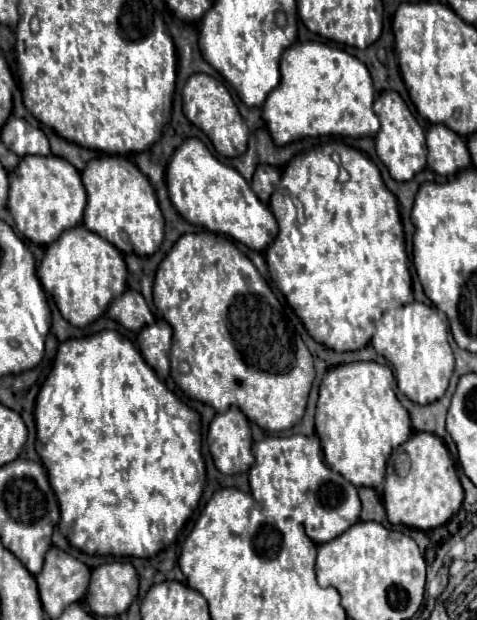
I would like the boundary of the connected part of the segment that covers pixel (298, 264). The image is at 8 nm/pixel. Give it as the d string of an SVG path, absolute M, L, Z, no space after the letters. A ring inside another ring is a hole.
M332 142L332 144L326 144L326 146L318 146L318 148L314 148L314 150L306 152L306 154L294 156L290 160L290 164L284 168L282 180L278 182L278 186L276 186L272 198L270 198L270 210L276 216L278 226L280 226L280 232L278 232L276 240L264 252L266 262L268 262L268 270L270 270L270 278L274 280L274 284L278 286L278 290L284 294L286 302L292 306L292 310L304 322L308 334L316 342L320 342L320 344L336 350L336 352L348 352L348 350L364 348L372 340L372 336L374 336L374 324L384 314L384 310L388 310L390 306L404 306L406 302L412 302L414 300L412 298L412 282L410 282L408 256L406 256L405 238L400 212L398 212L398 202L396 202L394 194L384 186L378 166L364 152L360 152L356 148L350 148L350 146L344 146L344 144ZM332 152L338 152L340 154L342 164L346 166L346 170L350 174L350 180L344 182L344 184L338 182L338 164L332 160Z

